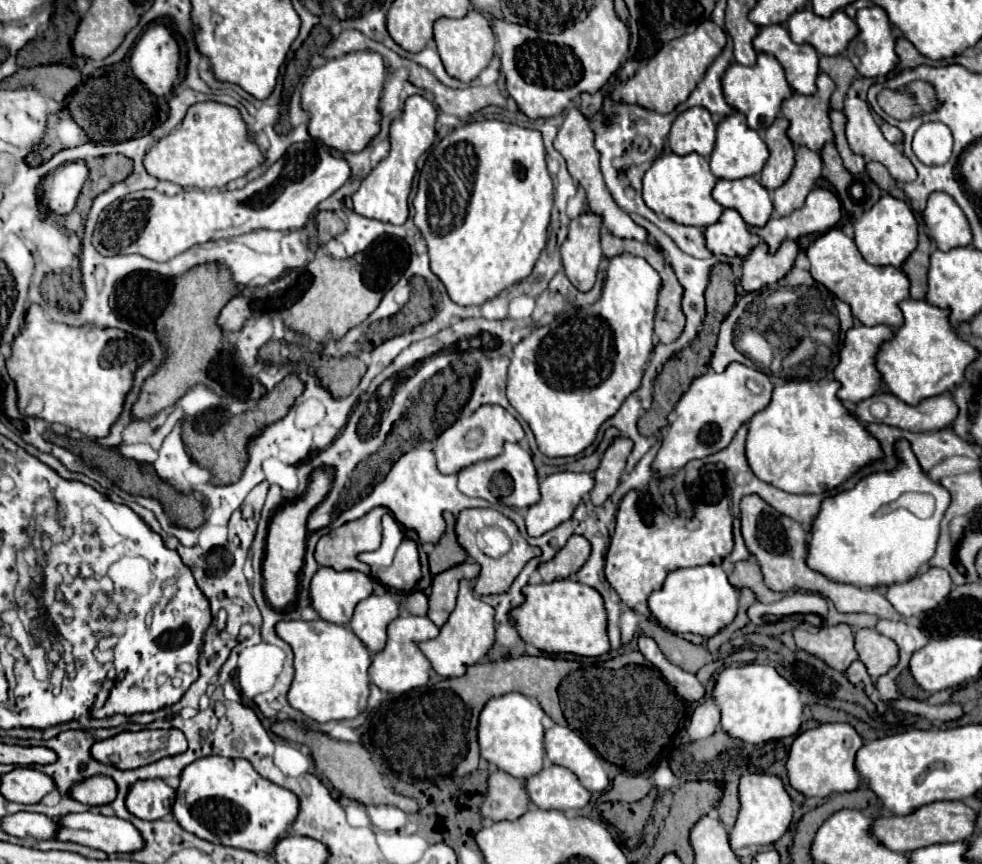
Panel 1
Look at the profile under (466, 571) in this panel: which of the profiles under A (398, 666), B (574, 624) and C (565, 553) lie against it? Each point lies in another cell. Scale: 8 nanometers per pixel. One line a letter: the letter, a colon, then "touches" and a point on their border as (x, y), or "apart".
A: touches (431, 621)
B: apart
C: apart

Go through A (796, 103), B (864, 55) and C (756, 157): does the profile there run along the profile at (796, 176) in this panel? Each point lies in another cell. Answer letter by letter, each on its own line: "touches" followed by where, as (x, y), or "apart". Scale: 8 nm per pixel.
A: touches (807, 147)
B: apart
C: apart

